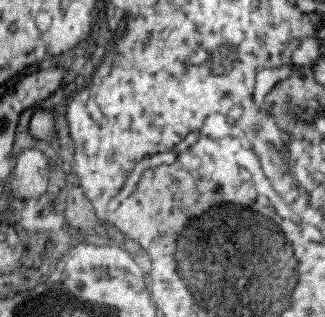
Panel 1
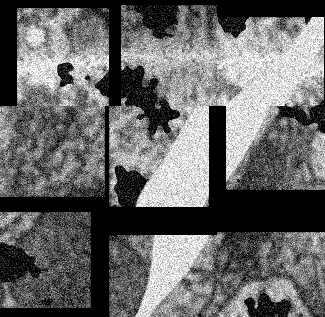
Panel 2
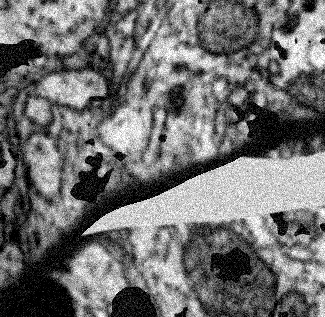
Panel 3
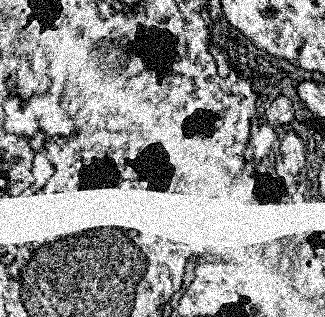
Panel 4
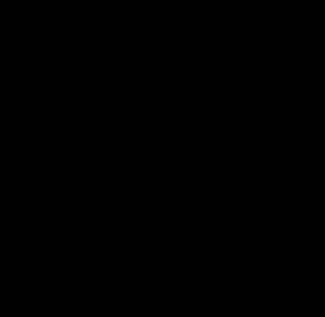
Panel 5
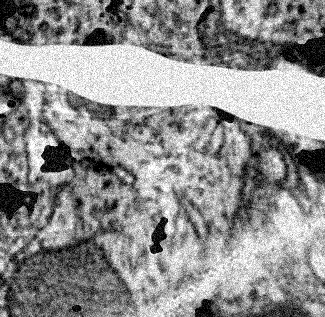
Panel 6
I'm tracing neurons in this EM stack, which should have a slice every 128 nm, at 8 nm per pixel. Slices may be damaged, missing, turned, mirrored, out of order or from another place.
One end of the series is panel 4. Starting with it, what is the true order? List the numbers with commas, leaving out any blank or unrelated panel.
4, 6, 1, 2, 3

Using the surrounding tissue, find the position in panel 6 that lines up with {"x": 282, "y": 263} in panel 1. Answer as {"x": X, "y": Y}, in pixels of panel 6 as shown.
{"x": 30, "y": 297}

